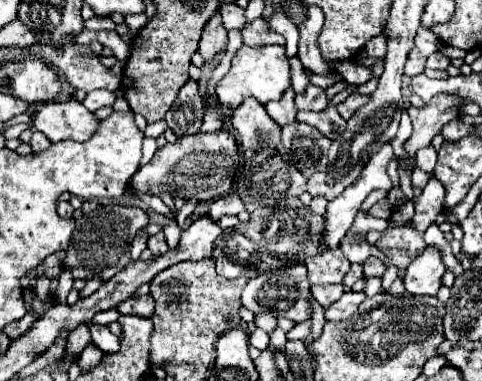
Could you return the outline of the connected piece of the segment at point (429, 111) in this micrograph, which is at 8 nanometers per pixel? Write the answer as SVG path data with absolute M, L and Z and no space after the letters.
M444 93L444 95L434 97L422 109L408 107L406 111L408 111L412 125L414 125L414 133L404 145L408 155L414 159L418 149L428 147L432 143L434 135L438 135L442 131L442 127L452 121L452 117L460 115L460 107L464 103L466 101L462 101L460 97L450 97L450 95Z

